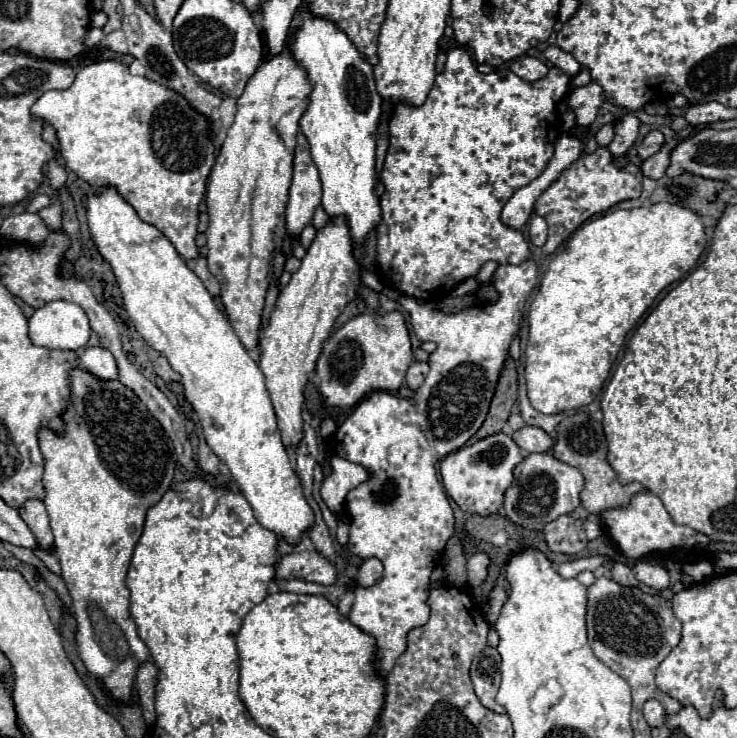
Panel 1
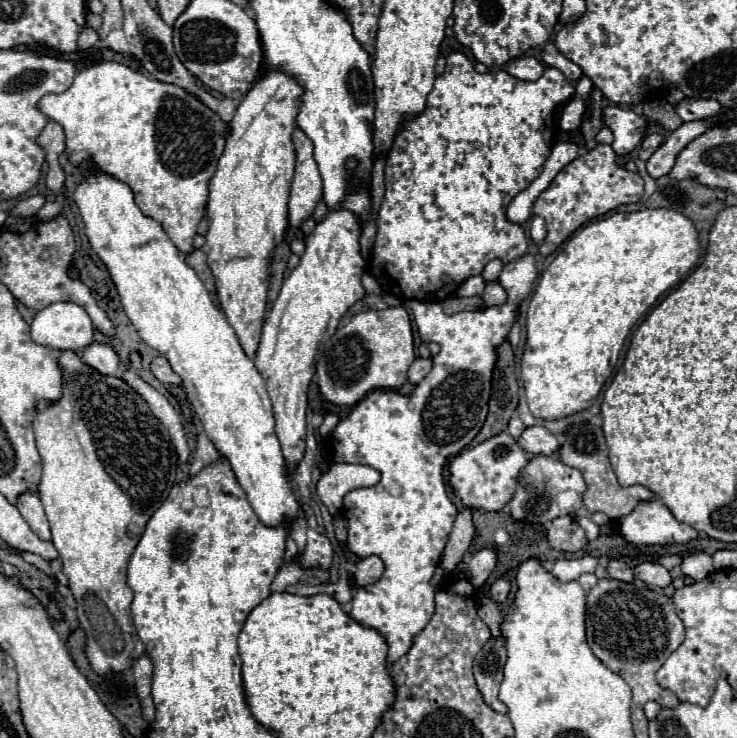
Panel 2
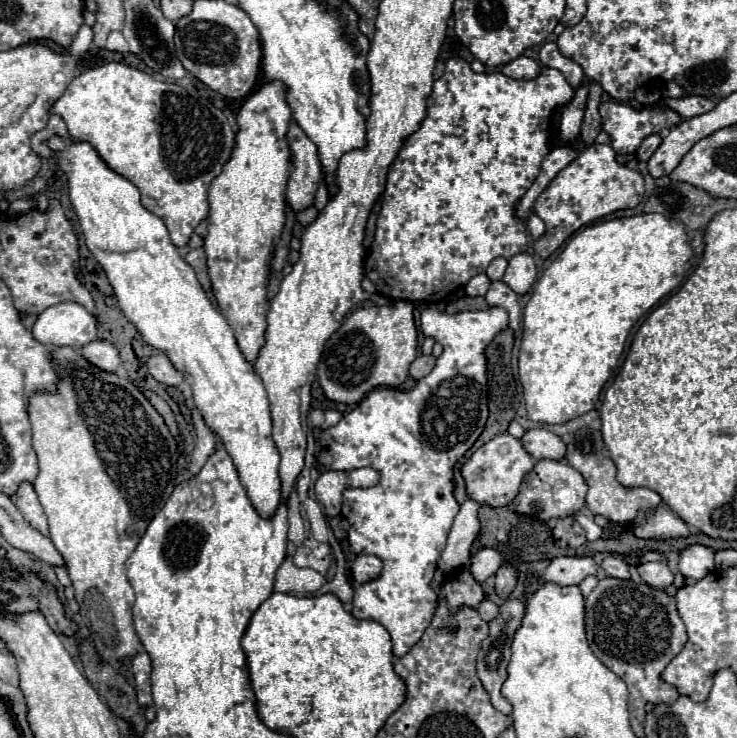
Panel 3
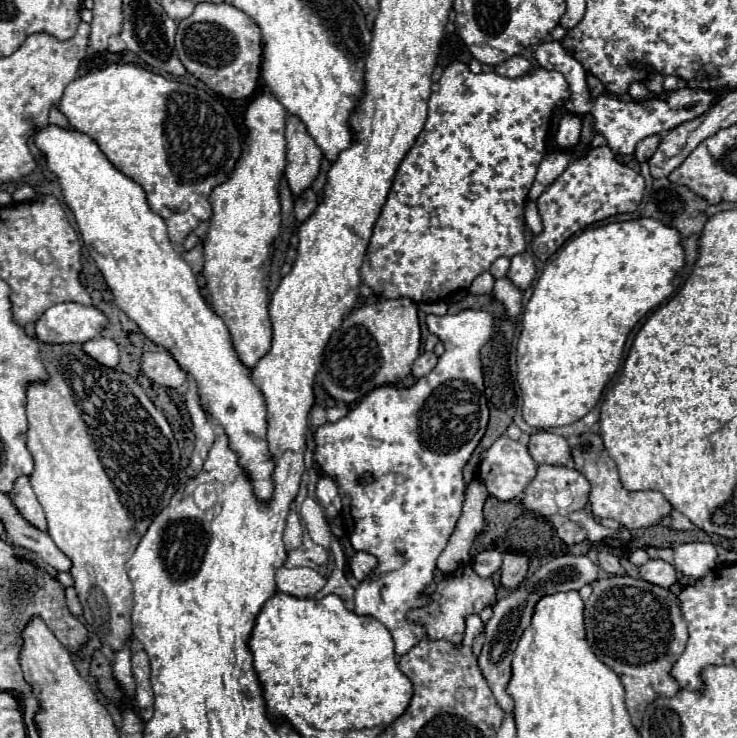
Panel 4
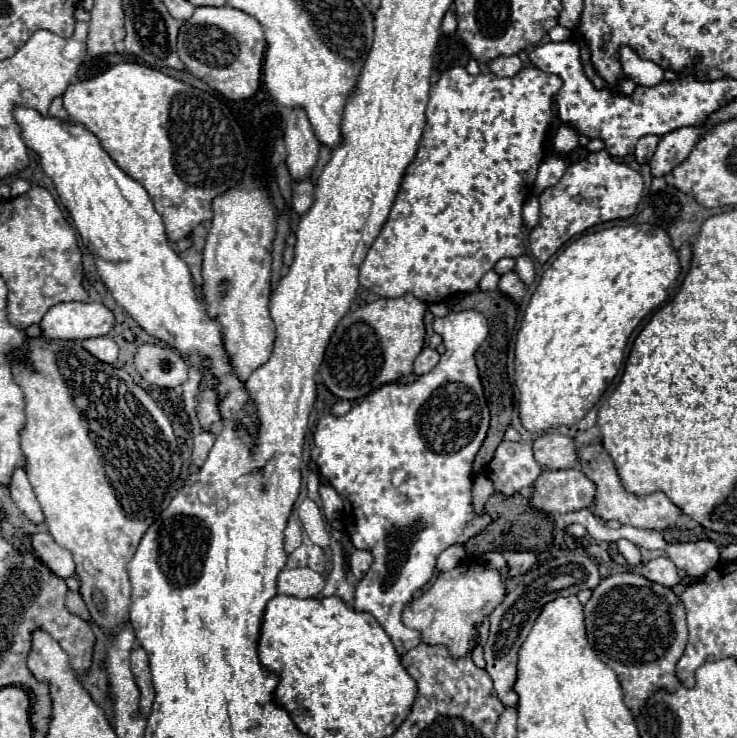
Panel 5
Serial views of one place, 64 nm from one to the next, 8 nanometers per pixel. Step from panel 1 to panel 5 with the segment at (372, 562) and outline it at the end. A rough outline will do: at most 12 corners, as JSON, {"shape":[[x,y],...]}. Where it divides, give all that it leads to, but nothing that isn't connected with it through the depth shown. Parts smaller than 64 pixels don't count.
{"shape":[[354,550],[350,568],[358,580],[372,564],[370,552]]}

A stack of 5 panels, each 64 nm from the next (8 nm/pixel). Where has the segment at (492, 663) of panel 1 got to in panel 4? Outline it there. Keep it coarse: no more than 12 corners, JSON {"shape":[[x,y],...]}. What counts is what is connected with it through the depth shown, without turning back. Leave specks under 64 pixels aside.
{"shape":[[558,556],[494,604],[480,670],[504,712],[512,658],[542,596],[598,580],[588,556]]}

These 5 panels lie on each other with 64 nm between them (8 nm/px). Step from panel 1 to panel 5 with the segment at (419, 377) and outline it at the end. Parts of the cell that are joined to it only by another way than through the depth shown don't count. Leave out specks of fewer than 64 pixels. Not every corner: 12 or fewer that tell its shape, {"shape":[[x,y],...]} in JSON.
{"shape":[[424,348],[414,362],[416,374],[426,374],[438,364],[434,348]]}

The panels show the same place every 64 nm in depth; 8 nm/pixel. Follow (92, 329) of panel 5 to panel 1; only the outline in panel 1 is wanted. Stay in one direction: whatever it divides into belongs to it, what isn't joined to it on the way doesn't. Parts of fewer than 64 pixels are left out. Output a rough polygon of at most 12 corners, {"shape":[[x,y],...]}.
{"shape":[[56,300],[28,320],[36,346],[78,350],[90,338],[86,312]]}

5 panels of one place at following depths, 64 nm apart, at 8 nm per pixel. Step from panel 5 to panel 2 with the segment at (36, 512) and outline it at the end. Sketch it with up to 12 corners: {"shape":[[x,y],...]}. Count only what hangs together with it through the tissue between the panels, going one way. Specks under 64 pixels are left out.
{"shape":[[24,492],[16,500],[16,508],[30,528],[50,540],[48,520],[40,498]]}

